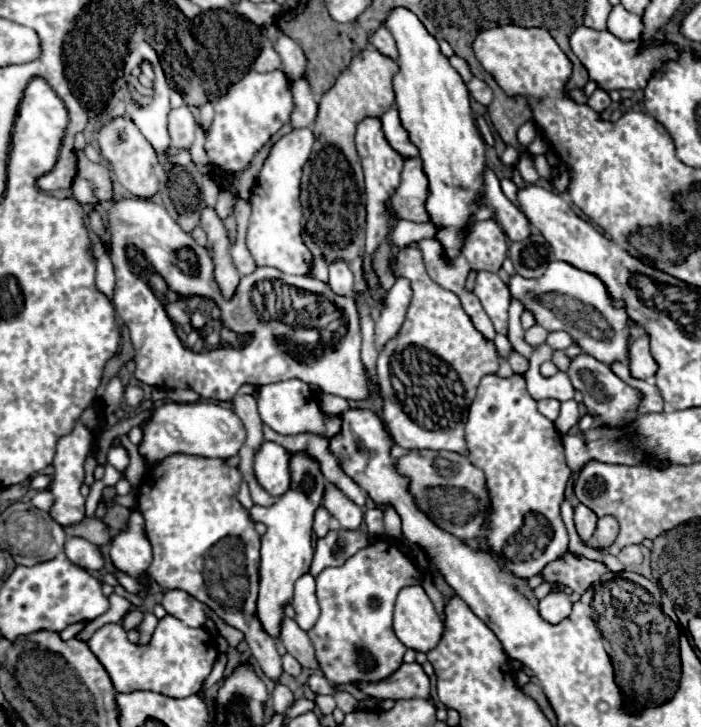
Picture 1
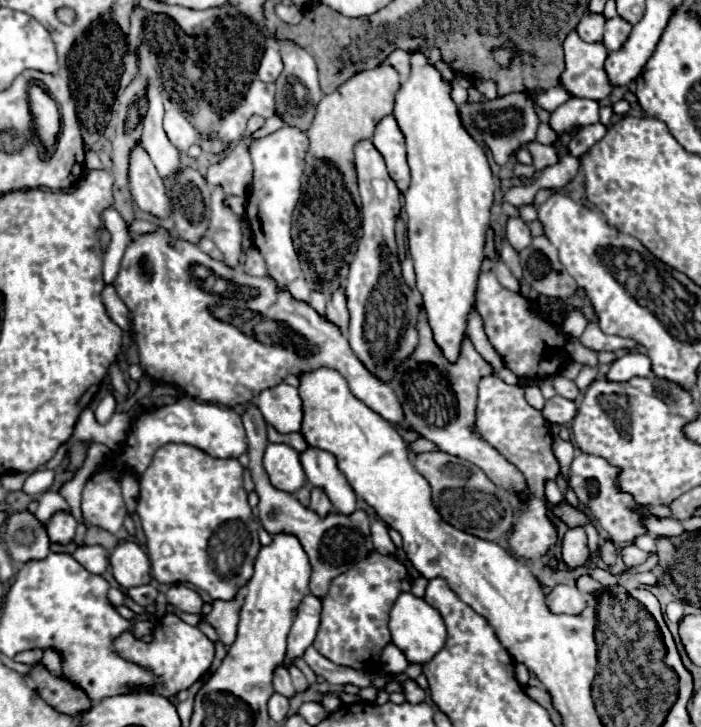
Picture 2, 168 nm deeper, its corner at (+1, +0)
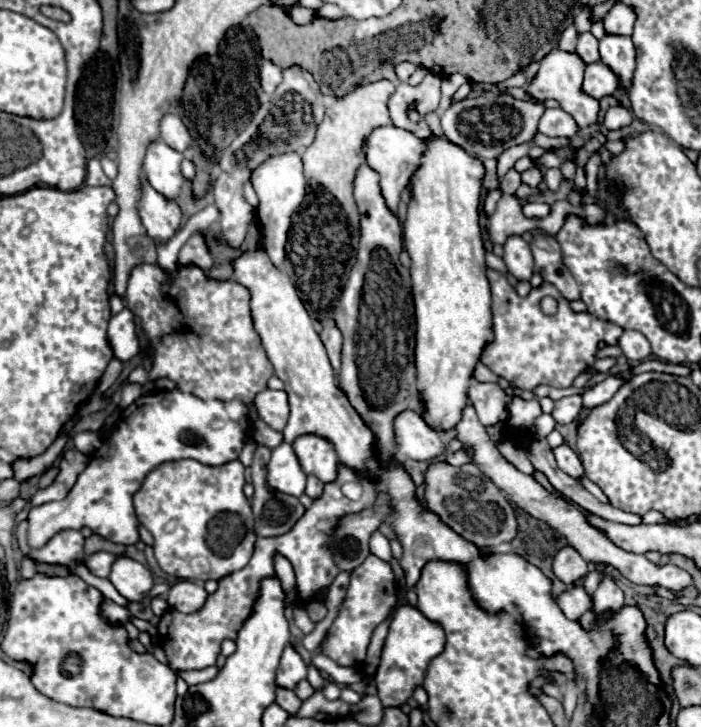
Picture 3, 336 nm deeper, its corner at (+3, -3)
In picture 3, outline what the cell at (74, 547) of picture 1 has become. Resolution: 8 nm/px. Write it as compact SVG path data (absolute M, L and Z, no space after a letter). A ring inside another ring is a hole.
M100 551L100 553L94 553L94 555L90 555L90 557L88 557L86 567L88 567L88 569L90 569L90 573L92 573L92 575L96 575L96 577L108 577L108 575L110 575L110 567L112 567L112 563L114 563L114 559L116 559L116 555Z

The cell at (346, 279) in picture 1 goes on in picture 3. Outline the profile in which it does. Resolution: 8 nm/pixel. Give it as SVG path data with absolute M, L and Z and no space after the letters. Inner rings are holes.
M332 319L324 321L324 331L320 333L320 339L326 347L326 353L330 357L330 363L334 367L334 373L338 373L340 369L340 349L342 349L342 333L338 331L338 327L334 325Z

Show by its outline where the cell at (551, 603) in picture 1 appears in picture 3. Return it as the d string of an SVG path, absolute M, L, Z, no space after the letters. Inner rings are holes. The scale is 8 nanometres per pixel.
M572 585L556 601L568 619L578 619L582 613L592 609L592 595L588 595L582 585Z

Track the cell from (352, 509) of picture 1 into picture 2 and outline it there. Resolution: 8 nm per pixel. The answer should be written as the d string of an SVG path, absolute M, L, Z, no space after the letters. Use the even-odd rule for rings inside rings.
M308 448L300 454L310 486L322 488L336 512L350 516L356 512L356 494L336 466L336 458L320 448Z

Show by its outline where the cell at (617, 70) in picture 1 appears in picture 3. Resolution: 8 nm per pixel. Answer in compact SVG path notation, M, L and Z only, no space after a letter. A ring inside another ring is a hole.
M554 49L550 55L546 55L542 59L540 69L534 75L534 79L526 83L526 93L532 99L556 99L562 105L562 109L574 117L574 121L578 123L580 129L590 127L596 123L596 117L598 117L598 101L588 97L582 91L584 67L586 67L586 63L576 53L566 53L566 51Z

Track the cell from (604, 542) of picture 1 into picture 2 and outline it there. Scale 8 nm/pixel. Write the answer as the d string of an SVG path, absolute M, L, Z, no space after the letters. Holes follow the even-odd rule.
M606 540L606 542L600 546L600 558L602 558L608 566L614 564L614 560L616 560L616 548L614 548L614 542L612 542L612 540Z

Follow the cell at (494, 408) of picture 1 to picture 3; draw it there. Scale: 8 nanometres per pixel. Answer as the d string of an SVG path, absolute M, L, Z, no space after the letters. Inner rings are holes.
M472 381L472 385L470 385L468 403L476 409L478 419L484 427L494 425L496 421L508 419L508 409L506 409L508 401L510 401L510 397L496 383Z

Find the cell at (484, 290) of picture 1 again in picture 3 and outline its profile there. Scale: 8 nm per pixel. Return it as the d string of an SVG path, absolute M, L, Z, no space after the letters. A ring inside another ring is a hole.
M488 269L488 281L490 281L491 290L491 311L492 325L494 325L494 341L484 349L482 353L482 363L492 369L496 375L508 379L510 383L532 391L536 385L550 385L550 387L570 387L572 381L588 371L592 367L592 363L596 361L596 349L598 343L604 341L606 345L616 345L620 335L622 335L622 327L618 327L616 323L606 323L602 319L594 319L594 315L590 315L588 311L584 313L574 313L570 309L570 301L562 299L562 295L558 293L558 289L546 281L542 281L542 285L538 289L532 289L528 293L528 297L520 297L514 287L506 281L504 275L500 275L494 269ZM542 297L554 297L558 301L558 313L556 315L544 315L540 309L540 299Z

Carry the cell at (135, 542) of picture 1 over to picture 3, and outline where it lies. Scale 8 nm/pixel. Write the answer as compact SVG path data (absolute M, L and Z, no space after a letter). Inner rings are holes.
M124 555L118 557L116 563L112 565L110 583L116 587L116 591L120 595L124 595L132 603L146 599L152 585L154 585L152 573L138 561L124 557Z

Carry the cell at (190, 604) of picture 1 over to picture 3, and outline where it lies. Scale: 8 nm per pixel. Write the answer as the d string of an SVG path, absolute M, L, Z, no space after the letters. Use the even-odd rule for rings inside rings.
M178 581L168 593L168 605L180 613L194 613L204 607L206 597L208 593L202 583Z

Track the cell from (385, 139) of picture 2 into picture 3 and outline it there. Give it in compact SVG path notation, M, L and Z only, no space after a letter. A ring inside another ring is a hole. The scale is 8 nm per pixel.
M394 125L376 127L366 141L366 163L380 175L380 191L388 205L388 209L396 215L396 207L400 203L400 193L408 185L410 175L418 169L418 155L422 155L422 141L414 137L410 131L398 129Z

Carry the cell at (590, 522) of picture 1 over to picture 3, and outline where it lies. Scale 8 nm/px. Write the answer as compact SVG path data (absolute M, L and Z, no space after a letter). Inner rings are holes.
M564 547L562 551L558 551L558 555L554 557L554 575L566 583L566 585L574 585L578 583L582 577L586 577L588 573L588 563L580 557L580 553L572 547Z

